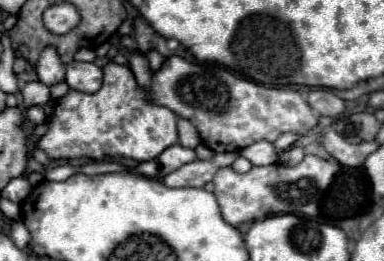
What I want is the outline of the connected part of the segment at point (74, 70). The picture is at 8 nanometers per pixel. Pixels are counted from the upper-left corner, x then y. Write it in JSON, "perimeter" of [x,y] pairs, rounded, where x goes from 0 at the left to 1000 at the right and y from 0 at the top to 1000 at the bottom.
{"perimeter":[[[182,234],[172,249],[172,318],[208,356],[250,356],[266,333],[266,264],[250,241]]]}

